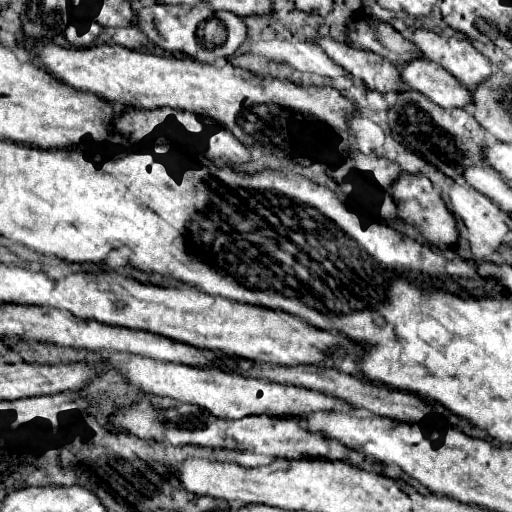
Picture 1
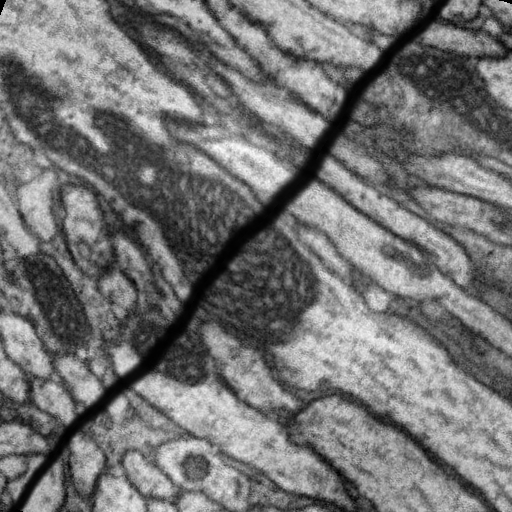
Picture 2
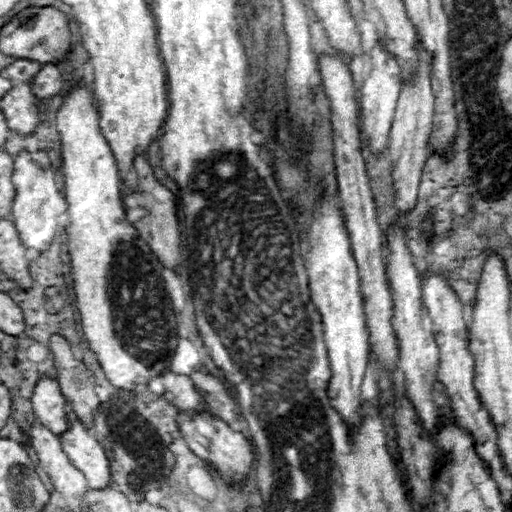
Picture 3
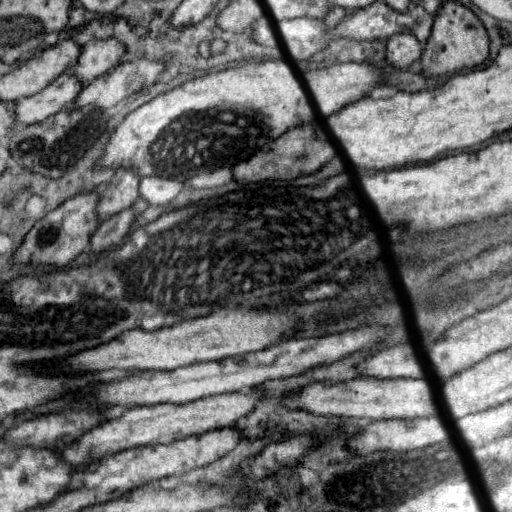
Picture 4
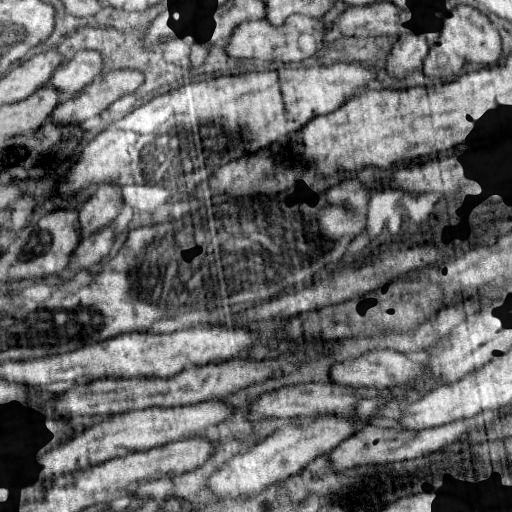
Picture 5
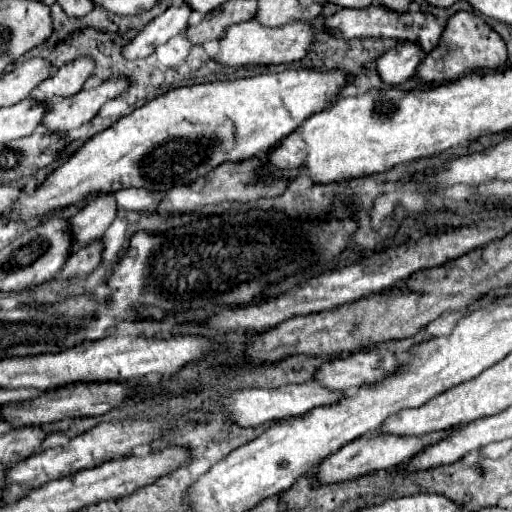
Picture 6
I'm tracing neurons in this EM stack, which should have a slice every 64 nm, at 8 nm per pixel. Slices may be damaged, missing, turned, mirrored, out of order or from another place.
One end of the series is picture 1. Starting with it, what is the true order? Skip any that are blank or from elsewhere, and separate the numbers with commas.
1, 2, 3, 4, 5, 6

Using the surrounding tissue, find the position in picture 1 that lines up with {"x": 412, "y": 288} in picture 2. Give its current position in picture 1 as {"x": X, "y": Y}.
{"x": 87, "y": 284}

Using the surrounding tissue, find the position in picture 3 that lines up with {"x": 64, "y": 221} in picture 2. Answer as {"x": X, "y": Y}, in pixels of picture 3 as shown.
{"x": 207, "y": 454}

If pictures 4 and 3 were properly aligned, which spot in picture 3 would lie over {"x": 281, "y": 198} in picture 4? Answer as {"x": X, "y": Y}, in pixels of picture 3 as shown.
{"x": 205, "y": 240}

